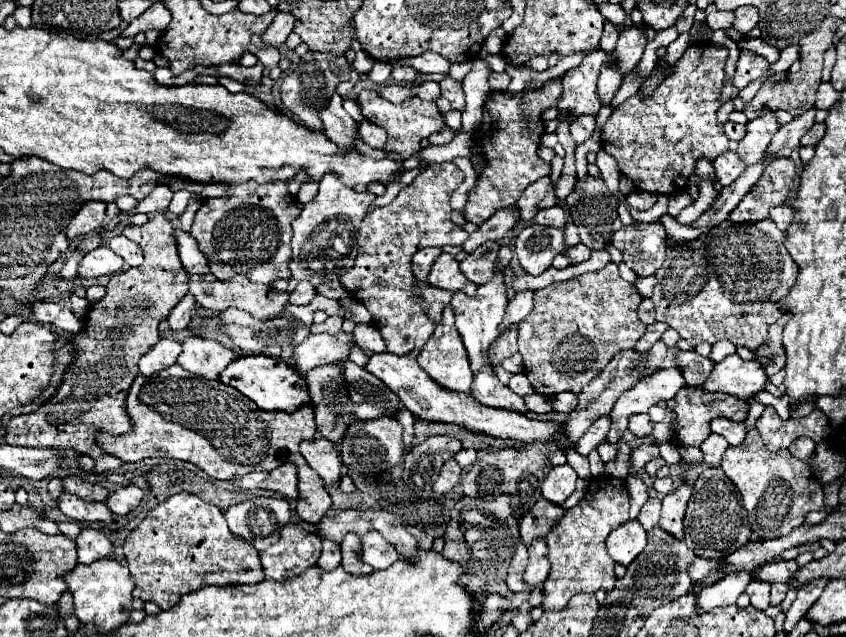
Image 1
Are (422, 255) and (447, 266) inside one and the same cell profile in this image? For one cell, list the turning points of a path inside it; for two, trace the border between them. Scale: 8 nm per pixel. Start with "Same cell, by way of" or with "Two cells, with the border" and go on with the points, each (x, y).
Two cells, with the border (428, 284), (428, 276), (431, 272), (432, 264), (435, 263), (435, 261), (444, 253)

